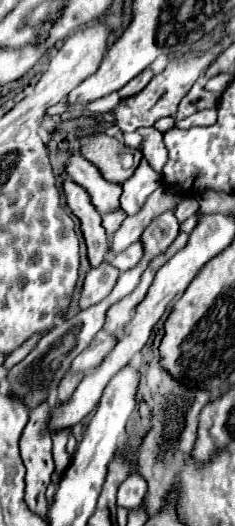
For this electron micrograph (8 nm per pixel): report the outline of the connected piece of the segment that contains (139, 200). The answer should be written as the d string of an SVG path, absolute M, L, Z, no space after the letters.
M142 158L142 162L140 162L140 166L136 168L134 176L124 182L124 192L122 192L122 198L120 198L122 210L124 210L128 216L136 214L136 212L142 208L142 204L146 202L146 198L148 198L160 184L162 184L162 176L150 168L150 164L146 162L146 158Z

